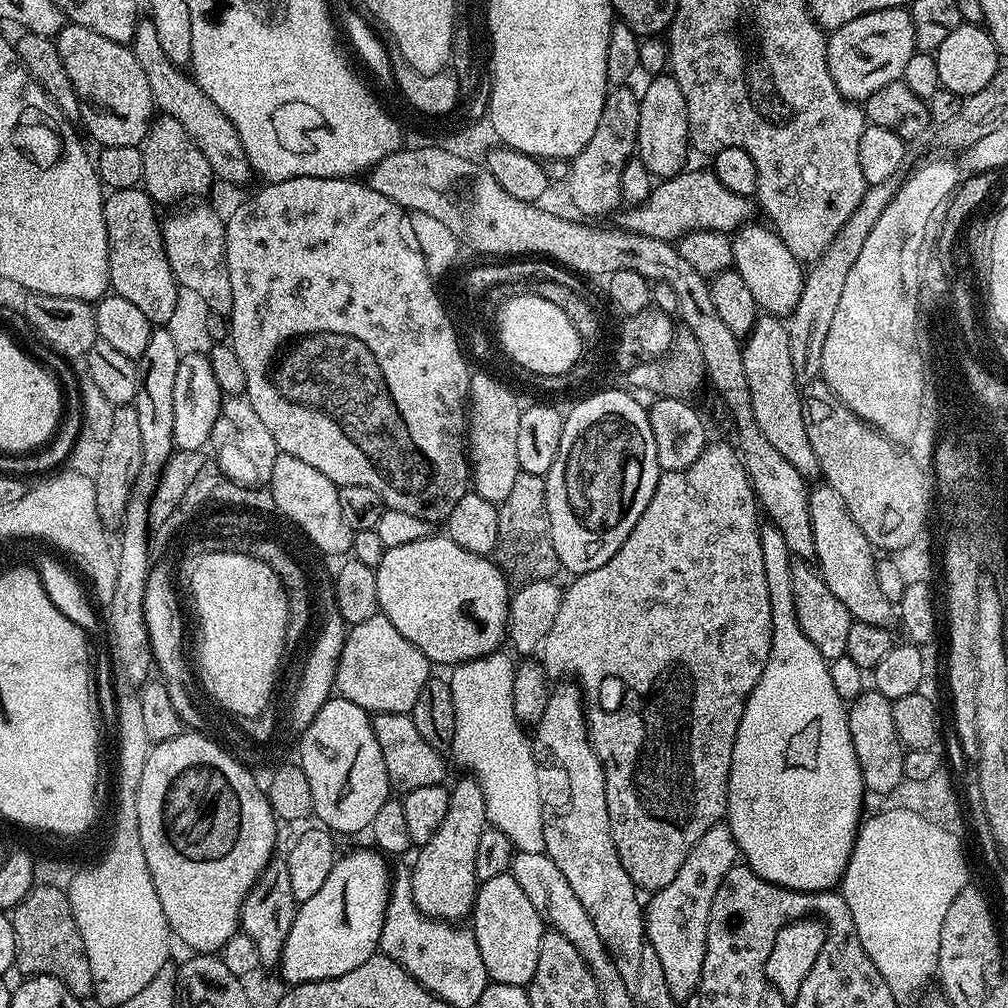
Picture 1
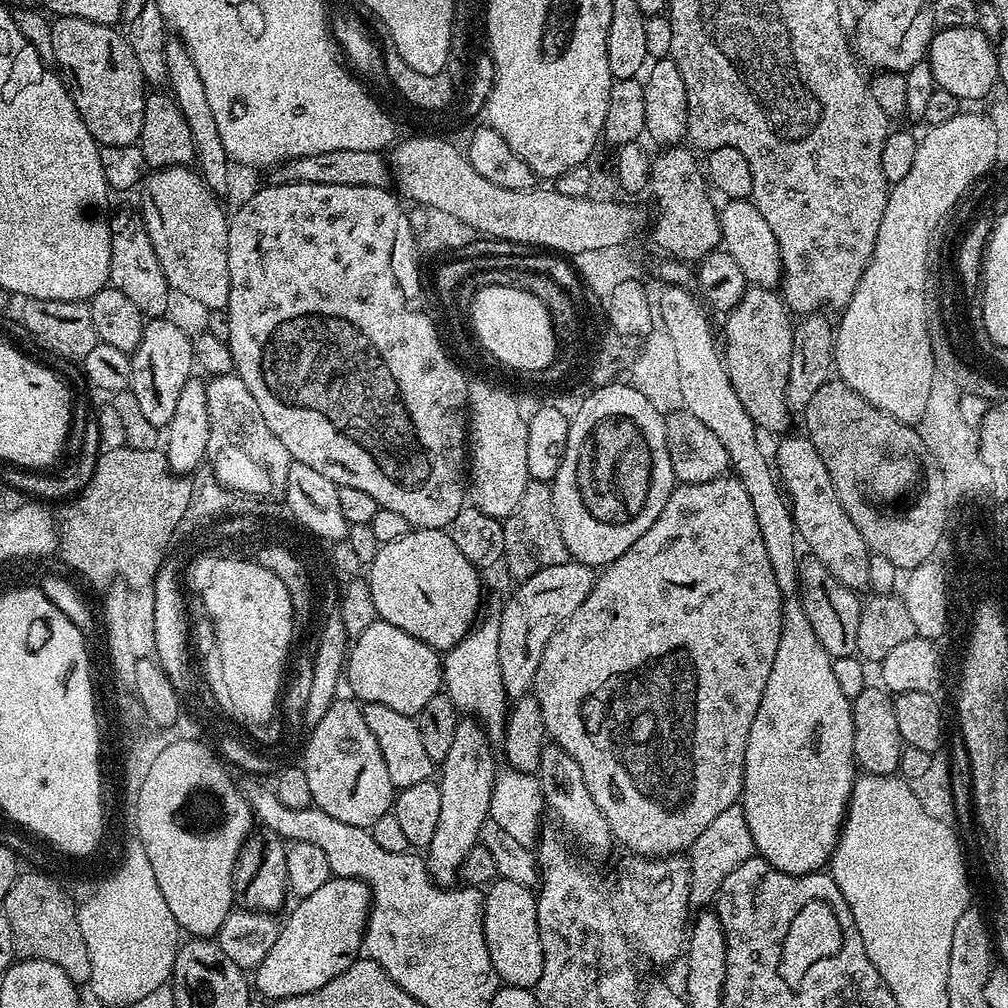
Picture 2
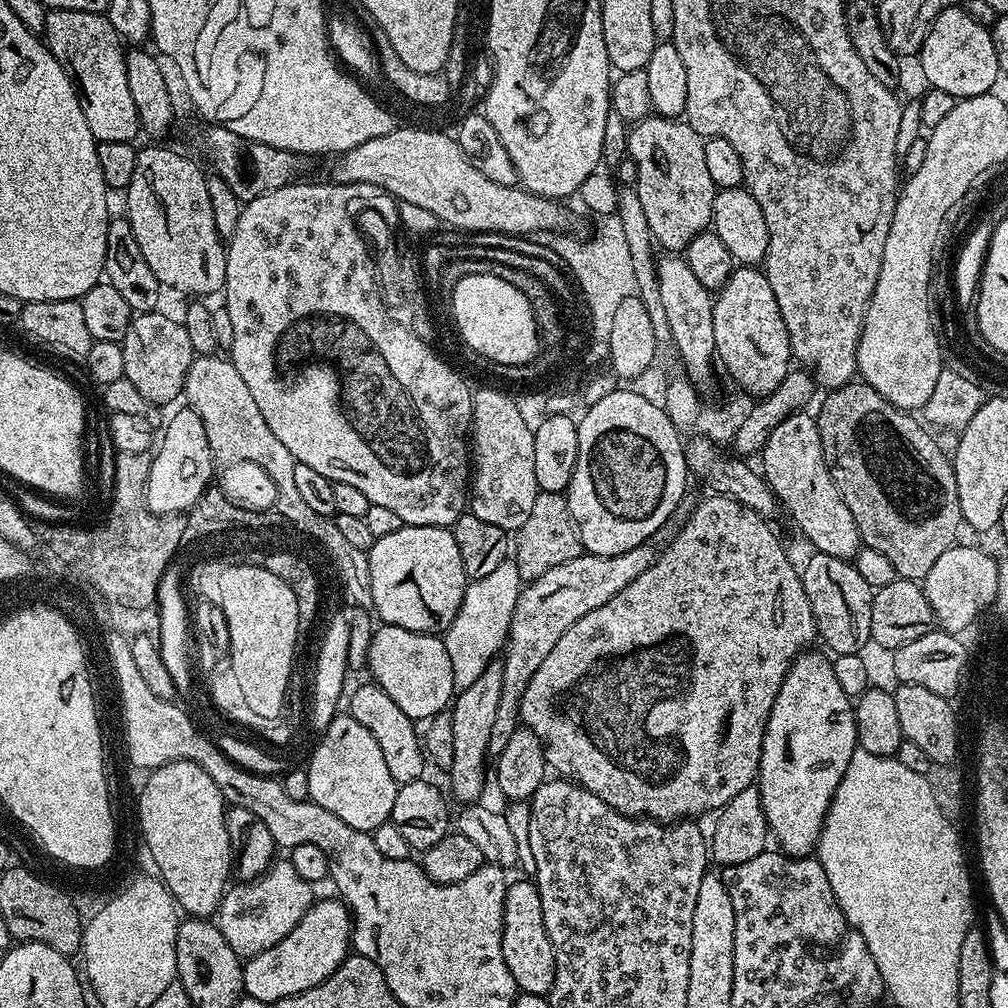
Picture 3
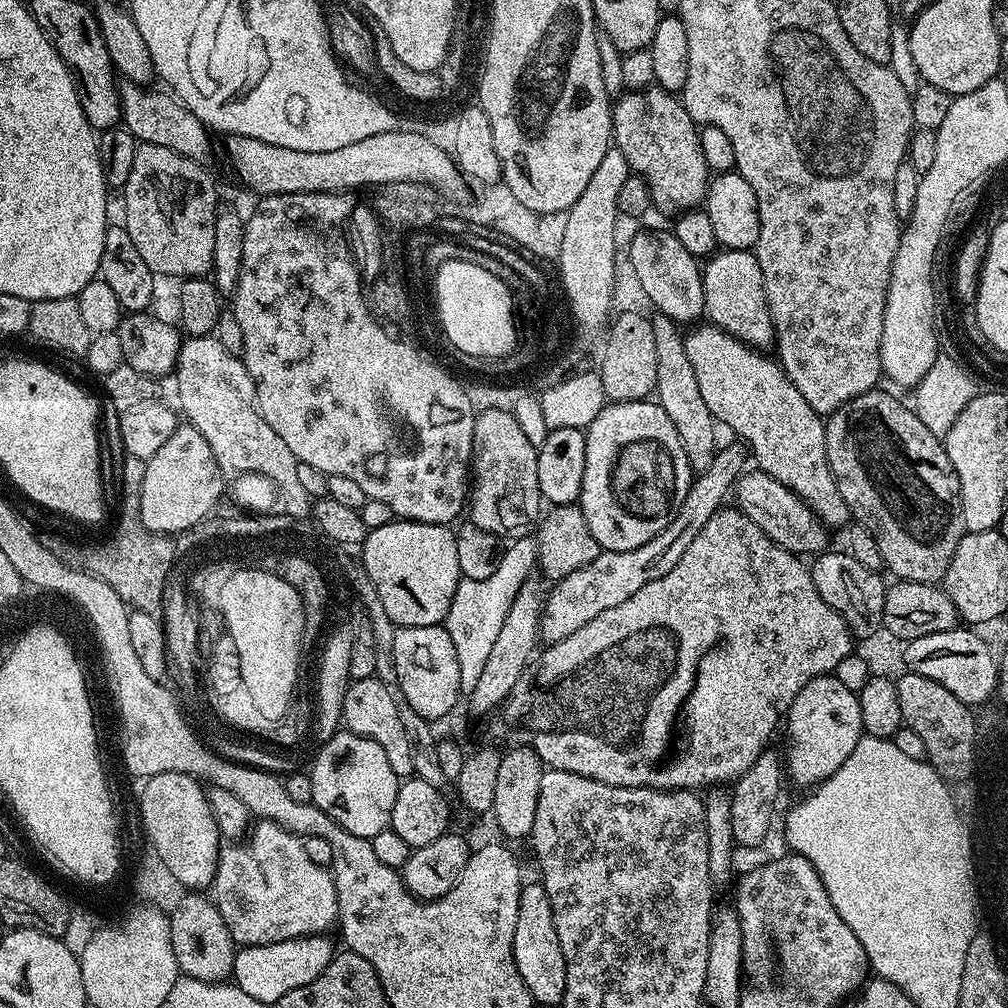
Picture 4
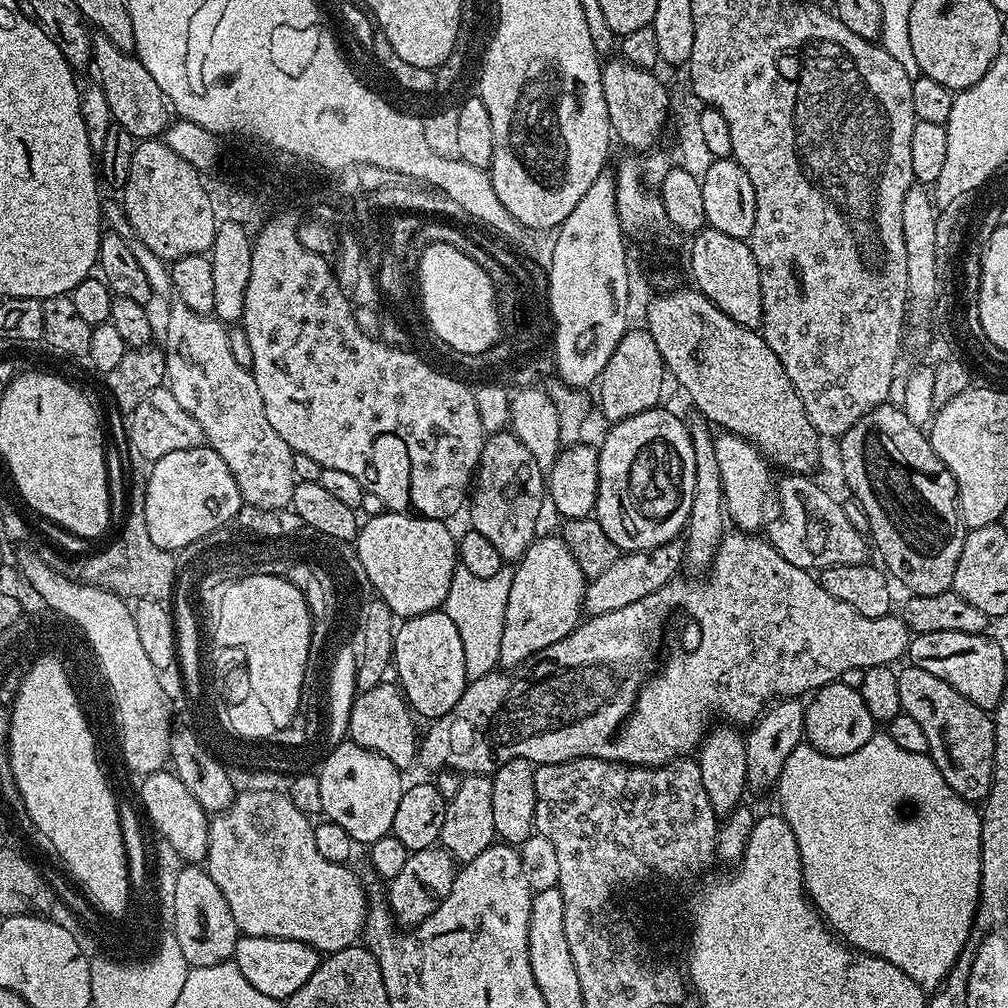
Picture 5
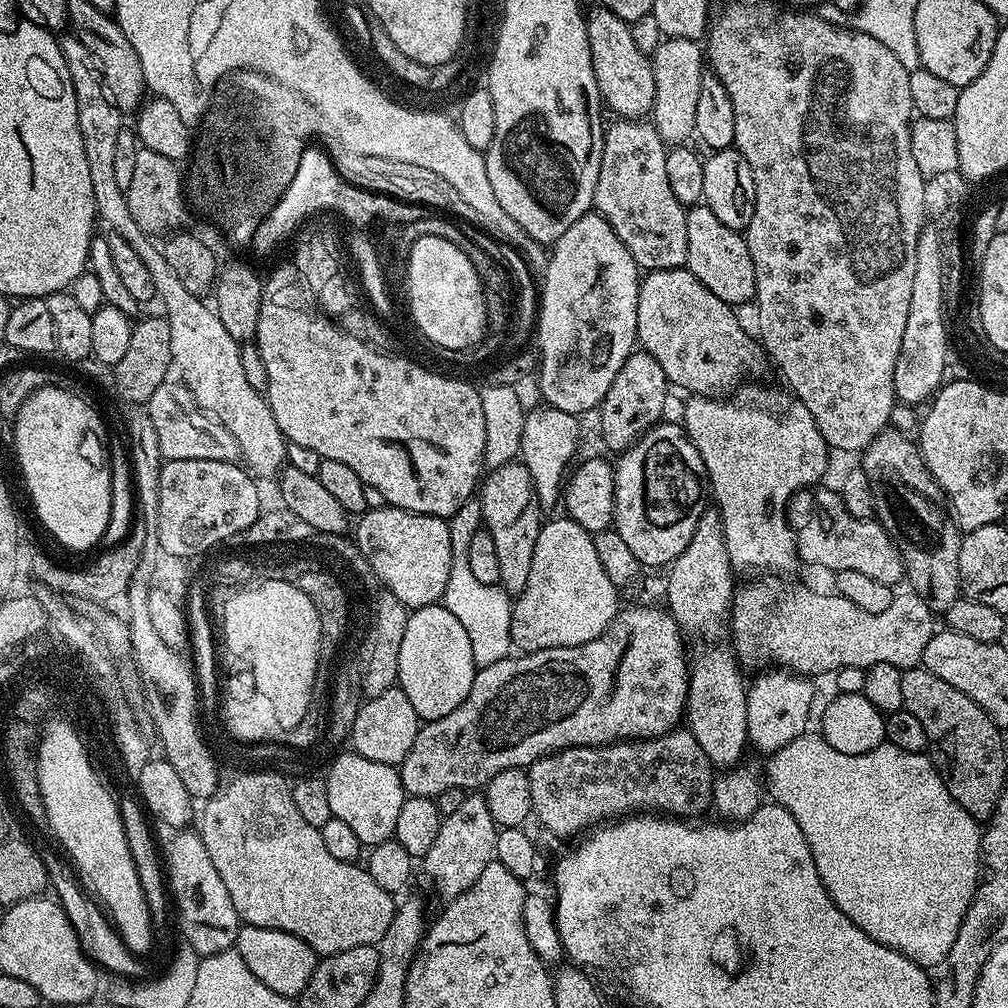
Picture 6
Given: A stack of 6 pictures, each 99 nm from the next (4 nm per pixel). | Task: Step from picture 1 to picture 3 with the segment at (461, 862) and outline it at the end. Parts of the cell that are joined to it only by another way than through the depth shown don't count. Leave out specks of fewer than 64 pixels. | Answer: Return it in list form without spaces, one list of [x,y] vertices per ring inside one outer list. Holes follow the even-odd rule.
[[[503,663],[488,664],[477,681],[455,693],[450,705],[454,722],[454,762],[451,768],[447,769],[446,776],[452,783],[451,795],[456,795],[461,805],[479,801],[479,796],[484,792],[484,763],[489,763],[490,760],[490,729],[494,726],[494,718],[498,718],[498,698],[502,698],[503,670]]]

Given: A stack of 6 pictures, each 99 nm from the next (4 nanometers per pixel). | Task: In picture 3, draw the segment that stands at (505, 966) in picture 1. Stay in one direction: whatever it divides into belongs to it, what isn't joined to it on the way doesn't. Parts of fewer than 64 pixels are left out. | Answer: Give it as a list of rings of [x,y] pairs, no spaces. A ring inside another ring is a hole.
[[[513,879],[509,883],[504,903],[502,958],[506,958],[506,967],[521,993],[548,995],[554,982],[554,946],[550,946],[546,922],[542,922],[542,898],[531,879]]]

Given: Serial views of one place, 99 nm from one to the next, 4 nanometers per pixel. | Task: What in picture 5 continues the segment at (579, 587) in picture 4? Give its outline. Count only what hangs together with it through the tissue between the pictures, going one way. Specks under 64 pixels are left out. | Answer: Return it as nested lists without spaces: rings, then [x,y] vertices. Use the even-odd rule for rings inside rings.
[[[680,538],[649,552],[623,553],[613,564],[606,566],[602,574],[587,581],[583,611],[588,616],[597,616],[610,614],[610,610],[622,610],[622,606],[630,606],[630,602],[638,602],[638,598],[646,598],[646,594],[654,594],[654,590],[666,586],[684,563],[684,542]]]

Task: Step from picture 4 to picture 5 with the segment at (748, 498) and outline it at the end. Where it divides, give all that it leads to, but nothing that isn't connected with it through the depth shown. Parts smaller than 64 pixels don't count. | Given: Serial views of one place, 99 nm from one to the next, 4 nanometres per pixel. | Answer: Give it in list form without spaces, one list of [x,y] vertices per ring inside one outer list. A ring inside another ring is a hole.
[[[788,474],[783,478],[785,480],[781,484],[779,481],[774,492],[774,496],[777,496],[780,501],[776,504],[776,517],[773,520],[771,517],[767,521],[766,529],[768,528],[768,532],[766,531],[766,539],[768,543],[775,546],[778,554],[782,554],[782,558],[786,558],[786,562],[794,562],[794,566],[799,568],[823,570],[830,566],[863,564],[869,559],[869,541],[866,539],[865,533],[859,532],[850,524],[841,501],[834,501],[833,498],[830,498],[830,495],[819,488],[815,479],[809,478],[807,475]]]

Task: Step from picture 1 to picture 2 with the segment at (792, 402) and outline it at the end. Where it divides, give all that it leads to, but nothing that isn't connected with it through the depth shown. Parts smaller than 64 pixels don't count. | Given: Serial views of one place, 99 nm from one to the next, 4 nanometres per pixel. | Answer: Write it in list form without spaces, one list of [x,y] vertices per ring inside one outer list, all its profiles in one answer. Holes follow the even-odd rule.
[[[752,286],[742,294],[742,302],[738,302],[738,306],[729,310],[723,320],[722,355],[726,370],[730,374],[730,382],[738,394],[738,402],[746,406],[746,414],[750,414],[750,418],[761,433],[787,433],[790,409],[786,402],[786,378],[790,378],[790,354],[794,346],[792,337],[794,320],[789,313],[788,305],[784,303],[779,291]]]

